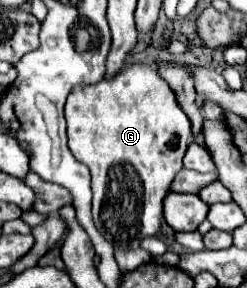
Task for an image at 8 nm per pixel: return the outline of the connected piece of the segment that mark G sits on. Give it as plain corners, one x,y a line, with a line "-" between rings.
127,65
113,81
99,81
99,83
89,85
89,87
75,87
73,93
67,97
67,103
65,103
65,119
67,119
69,149
75,155
75,159
85,163
89,167
89,171
91,171
91,189
93,189
93,209
91,209
91,213
93,213
95,227
99,229
99,233
103,233
103,237
113,247
139,249
139,245
141,245
141,241
145,237
153,237
153,235
159,233
161,219
163,219
163,199
169,193
169,187
171,187
175,175
183,169
183,155
185,155
189,143
193,141
191,123
185,117
185,113
179,109
179,105
175,101
175,95
171,93
171,87
157,77
157,71
153,67
149,67
149,65

